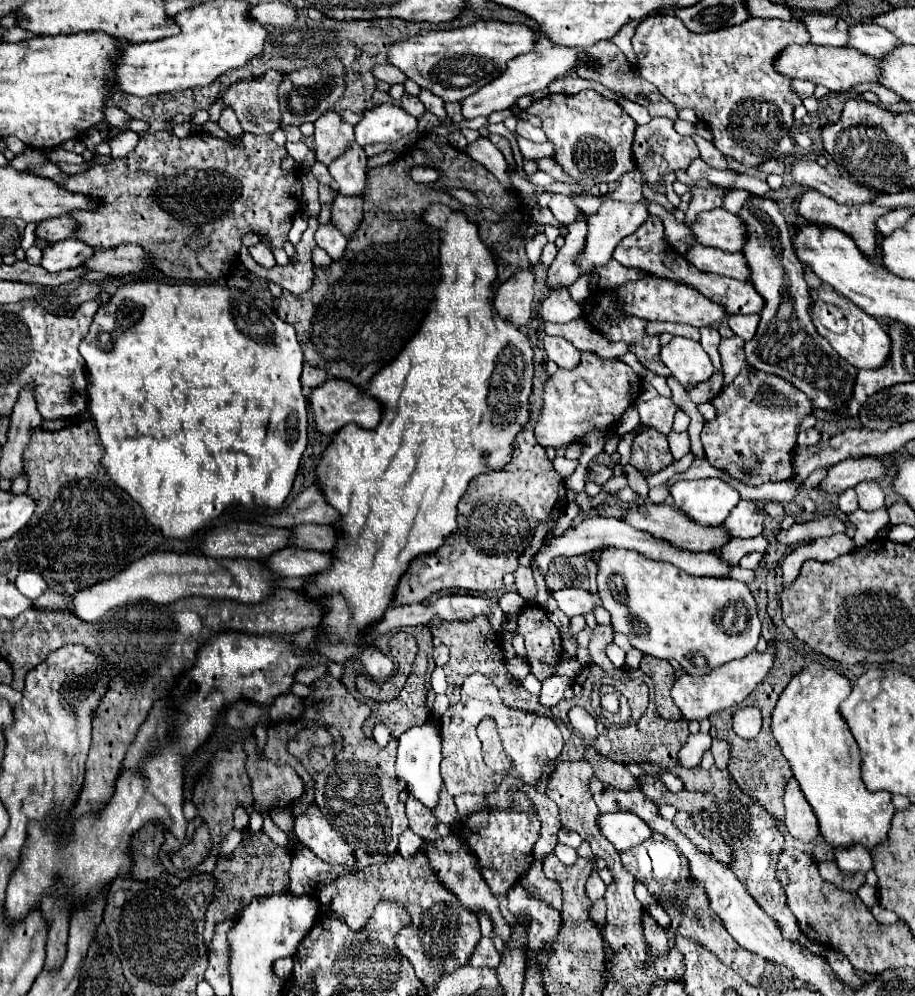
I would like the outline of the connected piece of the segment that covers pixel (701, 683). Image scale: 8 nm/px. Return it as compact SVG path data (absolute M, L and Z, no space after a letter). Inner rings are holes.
M769 641L765 653L759 651L751 651L749 655L729 661L725 665L719 665L719 669L713 669L711 673L707 673L705 677L693 677L683 673L671 691L671 697L675 701L675 705L681 709L681 715L685 721L703 721L707 719L711 713L729 709L733 705L739 705L743 699L747 699L747 695L759 685L759 681L763 681L765 673L771 669L773 659L775 659L775 645L777 641Z

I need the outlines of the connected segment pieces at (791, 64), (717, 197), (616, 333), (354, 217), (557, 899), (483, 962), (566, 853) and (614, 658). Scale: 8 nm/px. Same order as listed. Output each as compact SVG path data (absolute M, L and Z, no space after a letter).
M789 45L777 59L775 69L781 75L793 79L807 79L815 85L825 85L833 93L849 91L857 85L875 85L879 83L879 61L859 53L857 49L837 49L837 47L819 47L819 45Z
M711 185L711 187L689 187L691 199L689 199L689 207L685 211L685 225L691 227L695 217L703 211L711 211L717 207L723 207L723 199L725 195L733 191L731 187L721 187L721 185Z
M597 289L591 299L589 299L591 309L583 309L583 319L593 327L593 331L601 333L607 341L623 341L629 345L629 351L639 359L639 363L643 367L647 367L649 371L653 371L655 375L663 375L667 377L667 367L663 365L659 351L661 351L661 343L659 343L659 335L647 335L647 323L639 317L627 317L623 313L623 303L619 301L619 297L613 291L605 291L605 289Z
M337 195L331 207L331 225L335 225L345 237L351 237L357 231L357 225L363 221L361 205L363 205L361 197Z
M535 859L533 865L531 865L531 869L525 873L525 877L519 879L519 883L523 885L523 889L525 889L531 897L541 899L541 901L547 901L547 903L550 903L554 908L560 911L562 897L558 891L559 885L556 881L550 880L544 876L542 861Z
M483 937L475 951L471 953L471 967L497 967L499 965L499 953L493 947L493 941L489 937Z
M561 843L555 847L555 855L557 855L565 865L573 865L573 863L577 861L575 849L571 849L571 847L567 847L567 845L561 845Z
M615 643L608 645L606 647L605 653L607 657L609 657L609 660L615 665L615 667L624 667L626 654L619 646L615 645Z

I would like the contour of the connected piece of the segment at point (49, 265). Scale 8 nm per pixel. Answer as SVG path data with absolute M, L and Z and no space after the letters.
M67 239L67 241L57 241L53 247L43 251L43 261L41 267L45 267L51 273L63 271L63 269L73 269L83 265L87 257L91 257L95 249L79 239Z

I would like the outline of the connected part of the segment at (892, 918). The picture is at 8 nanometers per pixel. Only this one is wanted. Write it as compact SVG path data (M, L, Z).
M875 905L875 907L871 907L871 913L877 917L877 921L879 923L883 923L883 925L889 925L889 923L895 923L895 921L899 921L899 917L893 913L893 911L885 911L883 907L879 907L879 905Z

